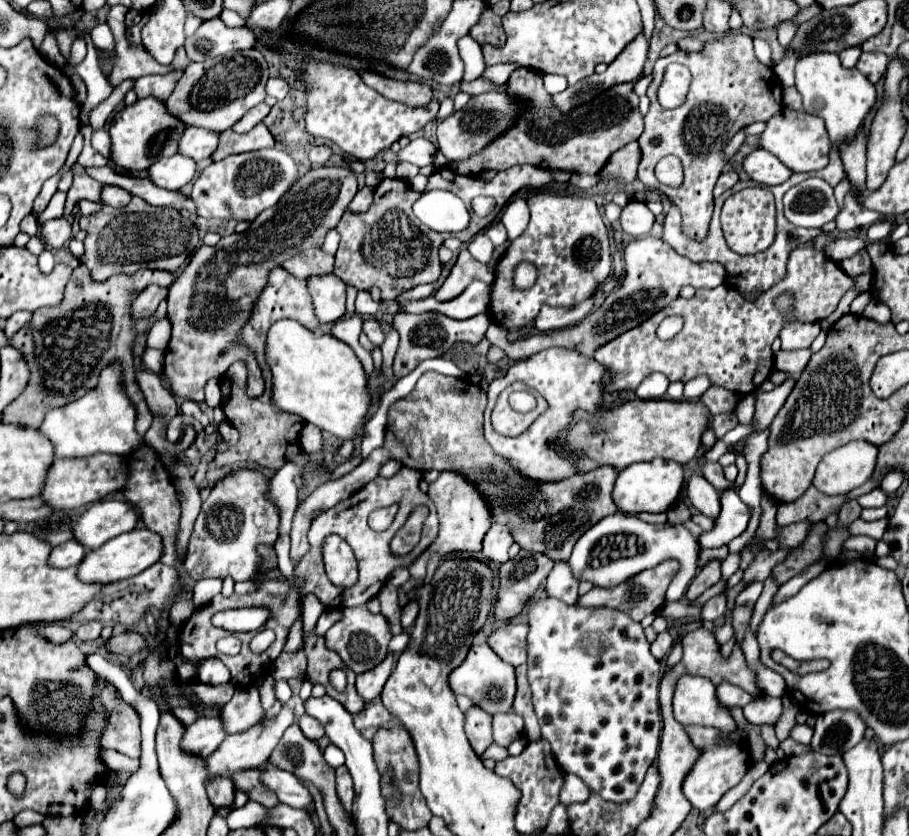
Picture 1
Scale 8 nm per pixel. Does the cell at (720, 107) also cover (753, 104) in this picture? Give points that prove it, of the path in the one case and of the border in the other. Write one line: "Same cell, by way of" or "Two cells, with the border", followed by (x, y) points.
Same cell, by way of (744, 99)

